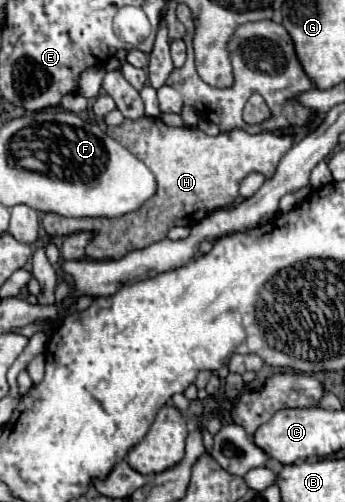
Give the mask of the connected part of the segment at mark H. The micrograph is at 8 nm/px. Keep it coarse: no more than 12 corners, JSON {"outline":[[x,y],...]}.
{"outline":[[147,116],[109,126],[157,192],[119,218],[45,214],[49,236],[97,230],[119,260],[235,204],[293,142],[241,128],[207,136]]}

